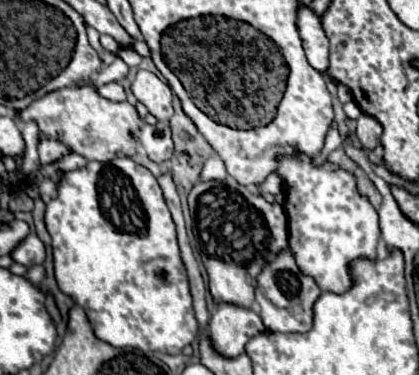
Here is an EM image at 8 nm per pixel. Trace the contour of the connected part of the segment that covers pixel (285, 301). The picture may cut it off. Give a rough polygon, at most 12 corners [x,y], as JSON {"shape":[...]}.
{"shape":[[290,250],[258,276],[268,332],[308,332],[322,290]]}

